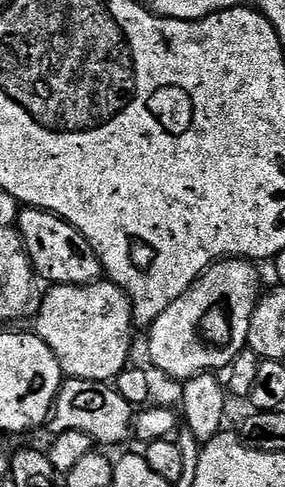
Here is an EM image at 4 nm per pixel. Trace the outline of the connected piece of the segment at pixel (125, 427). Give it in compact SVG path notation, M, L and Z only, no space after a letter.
M71 378L65 379L60 386L60 393L56 395L56 404L52 407L52 414L50 417L50 428L53 428L53 433L59 434L61 432L69 432L70 430L78 430L82 434L86 434L97 445L100 444L120 444L127 436L131 437L134 432L134 405L126 402L126 398L122 398L122 394L116 392L115 387L108 382L90 382L89 380L74 380Z

